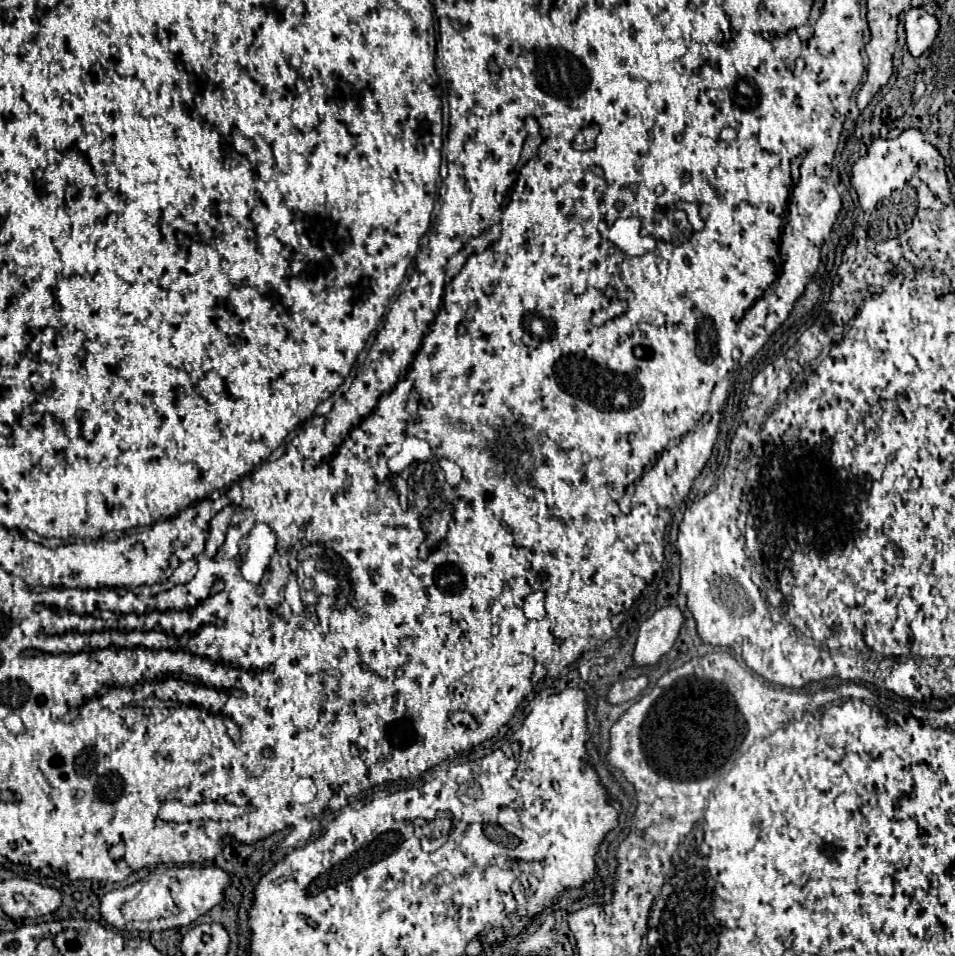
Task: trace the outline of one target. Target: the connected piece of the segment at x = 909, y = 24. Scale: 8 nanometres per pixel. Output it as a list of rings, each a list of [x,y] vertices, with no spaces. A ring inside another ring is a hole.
[[[914,7],[904,17],[906,27],[906,45],[914,57],[920,57],[936,39],[938,19],[922,7]]]

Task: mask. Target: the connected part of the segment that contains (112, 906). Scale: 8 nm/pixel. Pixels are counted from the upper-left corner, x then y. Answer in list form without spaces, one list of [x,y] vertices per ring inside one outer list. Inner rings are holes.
[[[136,883],[127,886],[123,889],[116,889],[106,893],[100,901],[100,911],[102,911],[102,917],[106,919],[108,925],[124,931],[128,929],[128,923],[126,919],[122,917],[122,905],[132,900],[136,896]]]

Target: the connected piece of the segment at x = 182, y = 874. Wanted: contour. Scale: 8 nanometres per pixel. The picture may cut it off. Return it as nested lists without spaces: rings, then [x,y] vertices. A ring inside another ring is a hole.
[[[184,867],[178,869],[178,887],[174,889],[174,893],[178,893],[178,907],[180,913],[176,915],[176,923],[172,923],[172,927],[184,927],[194,923],[198,917],[206,915],[212,907],[216,907],[222,899],[224,899],[224,889],[230,887],[232,877],[230,873],[226,873],[220,867]]]

